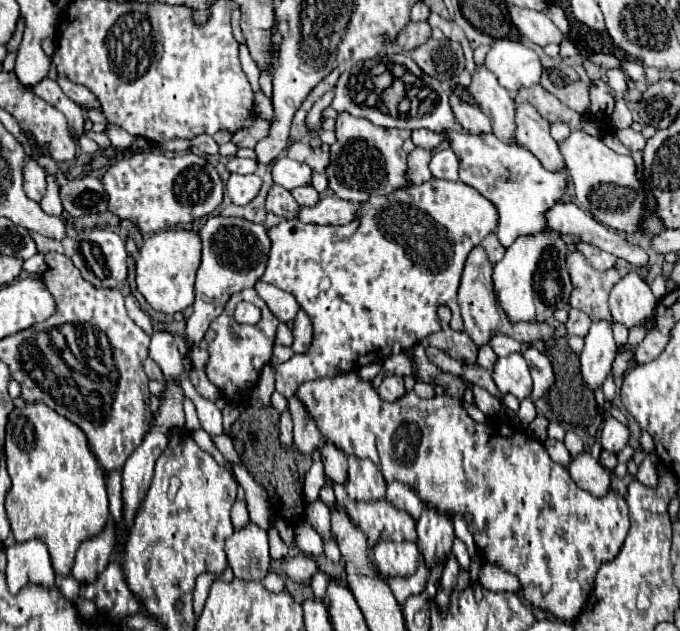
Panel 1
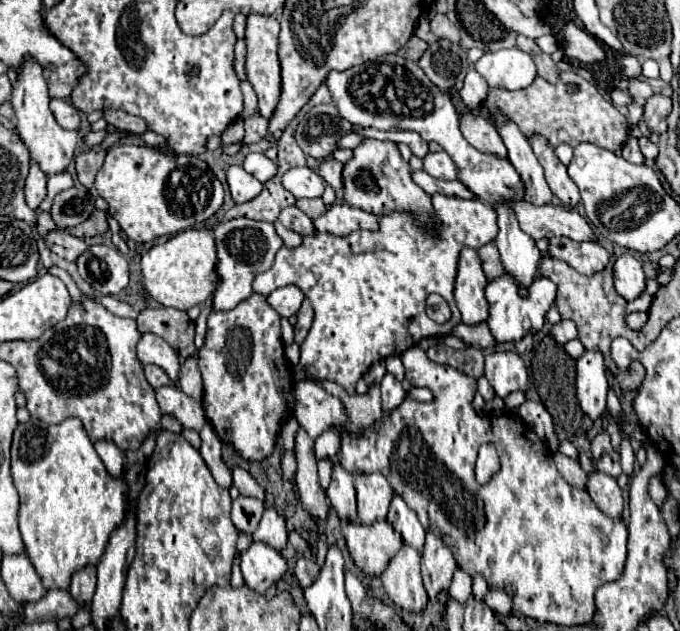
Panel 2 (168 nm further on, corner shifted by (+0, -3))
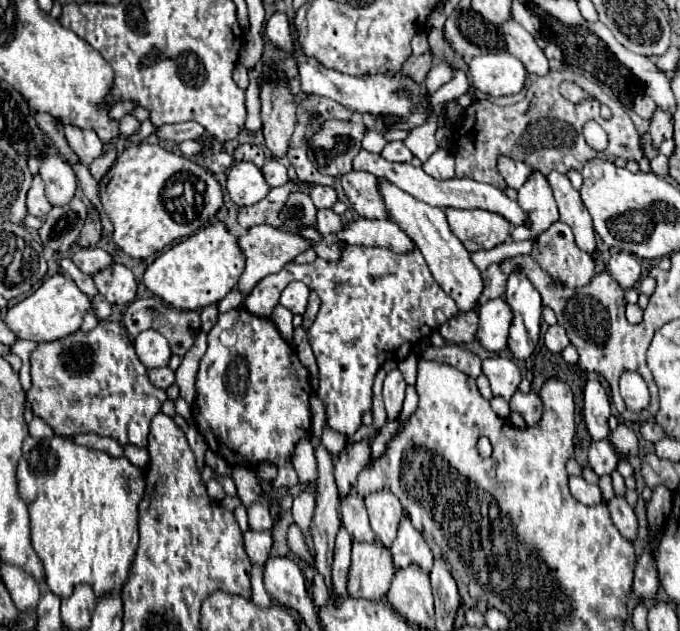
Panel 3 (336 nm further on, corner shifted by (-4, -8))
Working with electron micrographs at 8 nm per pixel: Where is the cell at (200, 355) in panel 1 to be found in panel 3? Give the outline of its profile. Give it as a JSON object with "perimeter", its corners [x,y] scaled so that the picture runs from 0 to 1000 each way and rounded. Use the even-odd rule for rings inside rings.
{"perimeter":[[[207,472],[207,475],[193,479],[187,485],[184,498],[181,498],[181,517],[184,517],[187,529],[196,532],[196,536],[201,529],[207,529],[210,523],[219,523],[219,520],[237,526],[246,536],[246,542],[251,548],[251,558],[260,561],[260,564],[269,564],[281,552],[281,545],[287,542],[287,536],[290,536],[290,529],[296,523],[293,494],[287,494],[287,491],[246,488],[246,482],[240,482],[240,475],[234,475],[234,472]]]}

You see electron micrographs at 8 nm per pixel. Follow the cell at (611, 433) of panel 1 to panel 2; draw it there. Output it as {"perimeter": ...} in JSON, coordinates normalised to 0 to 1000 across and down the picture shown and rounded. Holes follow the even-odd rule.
{"perimeter":[[[881,686],[872,699],[869,699],[869,715],[872,715],[872,724],[875,727],[881,727],[887,718],[896,718],[896,715],[901,715],[901,708],[899,708],[899,696],[896,696],[896,686]]]}

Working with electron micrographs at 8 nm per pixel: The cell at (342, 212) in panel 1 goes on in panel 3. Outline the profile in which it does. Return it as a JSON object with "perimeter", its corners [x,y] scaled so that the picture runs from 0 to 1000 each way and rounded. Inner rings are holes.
{"perimeter":[[[522,349],[496,368],[496,377],[510,387],[525,390],[557,390],[572,393],[584,403],[599,403],[610,396],[607,380],[575,349]]]}

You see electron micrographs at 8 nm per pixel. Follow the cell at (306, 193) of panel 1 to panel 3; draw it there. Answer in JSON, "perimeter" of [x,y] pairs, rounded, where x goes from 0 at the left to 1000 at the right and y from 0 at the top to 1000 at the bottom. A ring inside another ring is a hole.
{"perimeter":[[[469,333],[466,336],[466,365],[475,374],[487,374],[487,371],[499,368],[499,361],[504,361],[504,349],[490,333]]]}

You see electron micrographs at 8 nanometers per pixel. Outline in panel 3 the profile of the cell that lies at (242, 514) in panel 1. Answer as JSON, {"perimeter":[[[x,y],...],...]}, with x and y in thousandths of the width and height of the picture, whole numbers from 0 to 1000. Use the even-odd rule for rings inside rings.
{"perimeter":[[[372,799],[363,805],[366,815],[366,837],[369,840],[399,840],[401,837],[401,821],[396,815],[396,805],[384,799]]]}

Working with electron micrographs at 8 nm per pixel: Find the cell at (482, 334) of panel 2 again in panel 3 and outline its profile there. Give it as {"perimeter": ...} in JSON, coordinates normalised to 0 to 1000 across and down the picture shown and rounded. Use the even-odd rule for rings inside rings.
{"perimeter":[[[675,494],[669,501],[663,501],[663,507],[657,507],[657,513],[649,513],[643,520],[643,526],[654,536],[654,542],[666,542],[666,545],[687,545],[693,539],[699,539],[701,529],[701,494]]]}

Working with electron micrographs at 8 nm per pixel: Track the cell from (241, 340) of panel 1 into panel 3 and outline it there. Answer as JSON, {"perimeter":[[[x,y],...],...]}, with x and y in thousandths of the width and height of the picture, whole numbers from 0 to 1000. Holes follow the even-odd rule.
{"perimeter":[[[351,488],[322,498],[319,513],[307,526],[307,552],[296,567],[287,615],[290,628],[281,640],[284,669],[299,688],[307,713],[322,719],[337,739],[375,742],[384,732],[416,739],[428,729],[434,704],[457,691],[454,631],[460,615],[454,586],[437,571],[431,552],[413,536],[404,513],[393,504],[369,501],[363,491]]]}

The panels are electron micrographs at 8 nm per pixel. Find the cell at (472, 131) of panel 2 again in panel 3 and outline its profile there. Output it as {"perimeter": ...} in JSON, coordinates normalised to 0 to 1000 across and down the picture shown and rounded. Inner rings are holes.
{"perimeter":[[[737,247],[731,260],[734,260],[737,279],[743,282],[746,295],[754,301],[763,301],[775,288],[775,279],[781,279],[781,269],[784,269],[781,263],[775,266],[775,260],[757,257],[754,250],[746,250],[746,247]]]}

